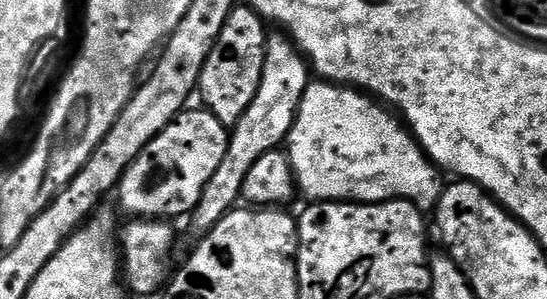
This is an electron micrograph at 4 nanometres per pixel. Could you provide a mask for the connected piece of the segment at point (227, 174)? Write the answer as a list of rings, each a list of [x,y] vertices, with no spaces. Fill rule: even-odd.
[[[281,32],[273,33],[268,35],[265,43],[265,63],[259,92],[255,92],[251,108],[247,108],[237,125],[232,127],[223,164],[219,164],[219,168],[215,168],[215,176],[207,180],[207,188],[203,188],[199,204],[191,215],[198,235],[208,234],[211,228],[215,228],[215,224],[219,224],[219,220],[223,220],[223,216],[227,216],[242,201],[248,172],[261,156],[278,149],[288,139],[297,109],[303,100],[303,92],[309,87],[311,67],[304,54],[297,49],[292,38]]]

